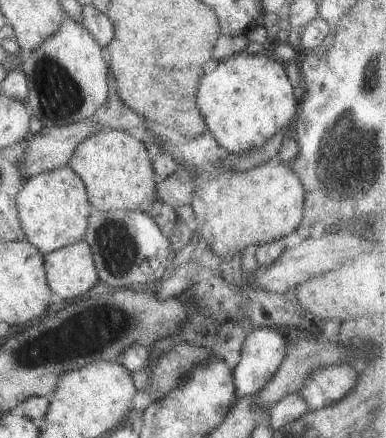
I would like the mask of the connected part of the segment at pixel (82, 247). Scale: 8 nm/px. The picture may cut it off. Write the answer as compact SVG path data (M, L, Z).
M83 240L44 254L43 268L50 292L61 300L87 292L98 279L90 246Z

